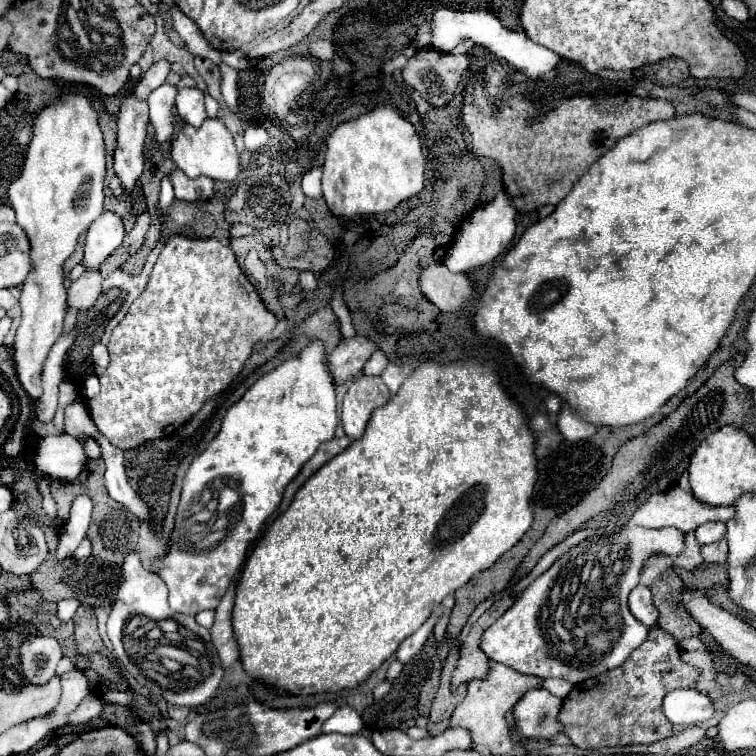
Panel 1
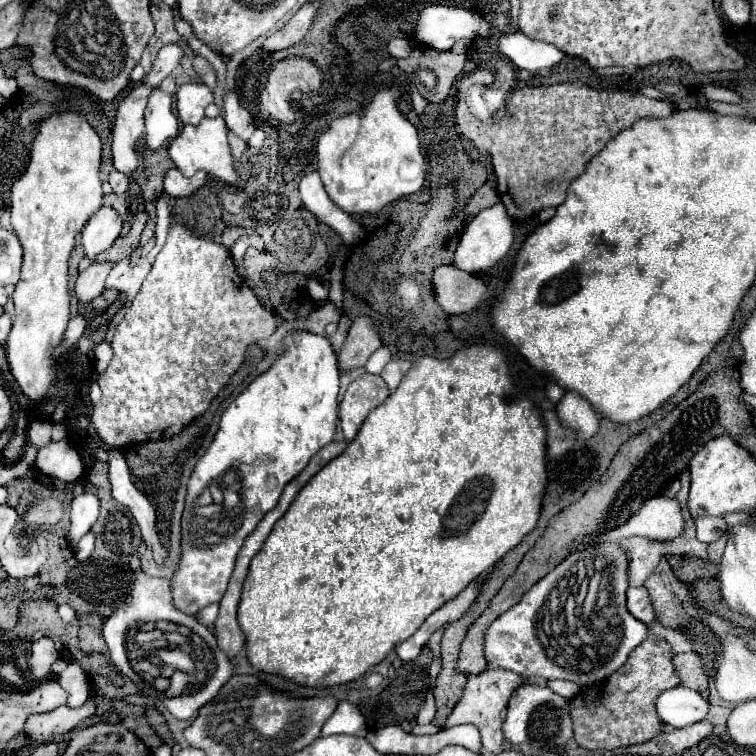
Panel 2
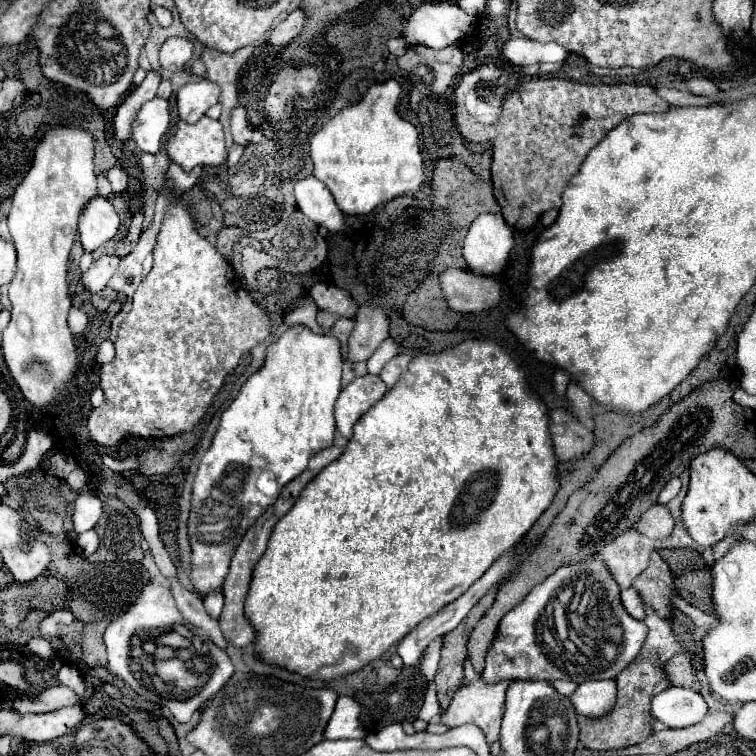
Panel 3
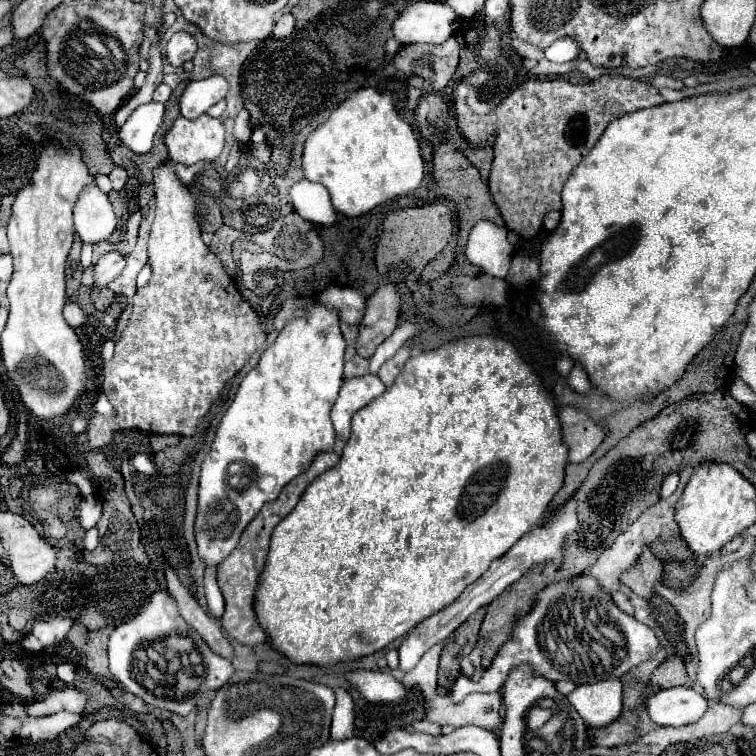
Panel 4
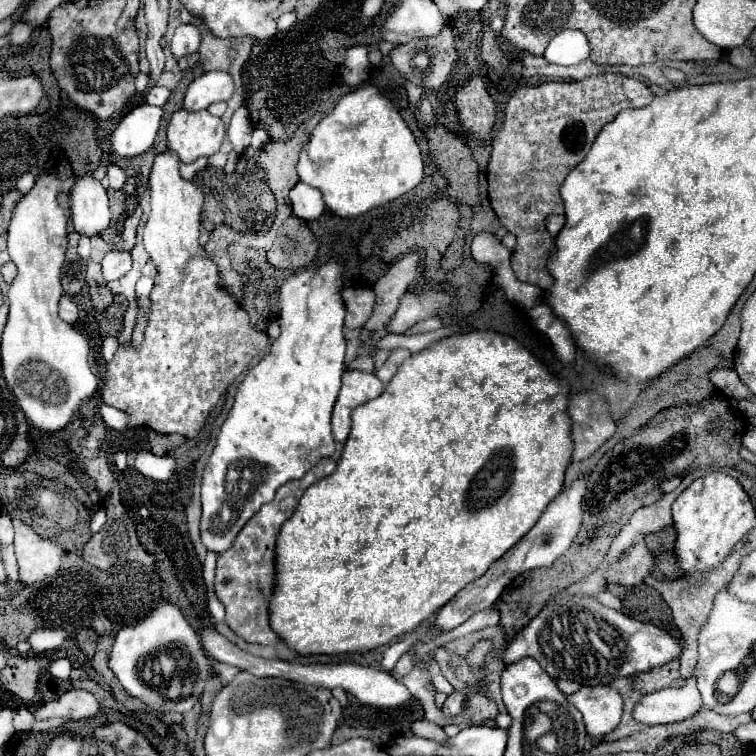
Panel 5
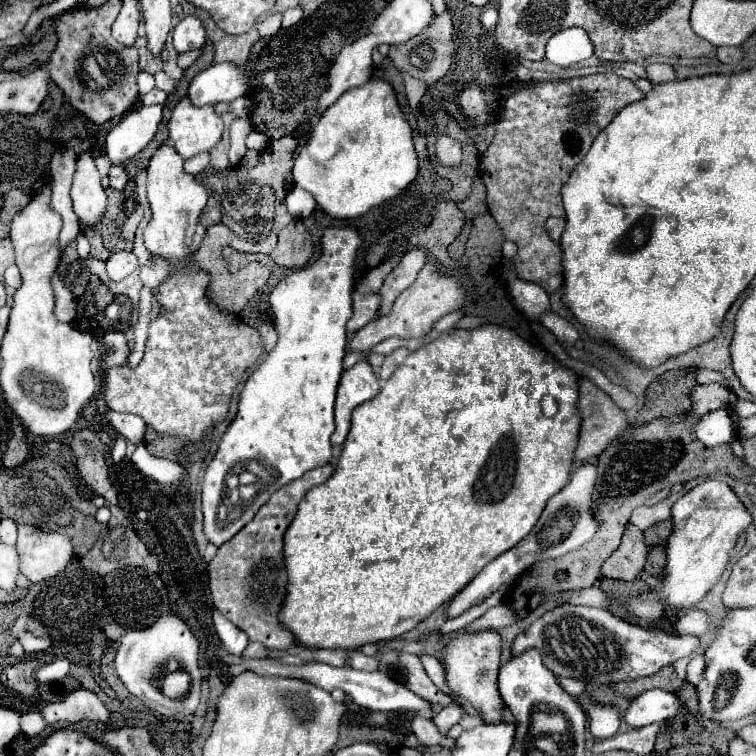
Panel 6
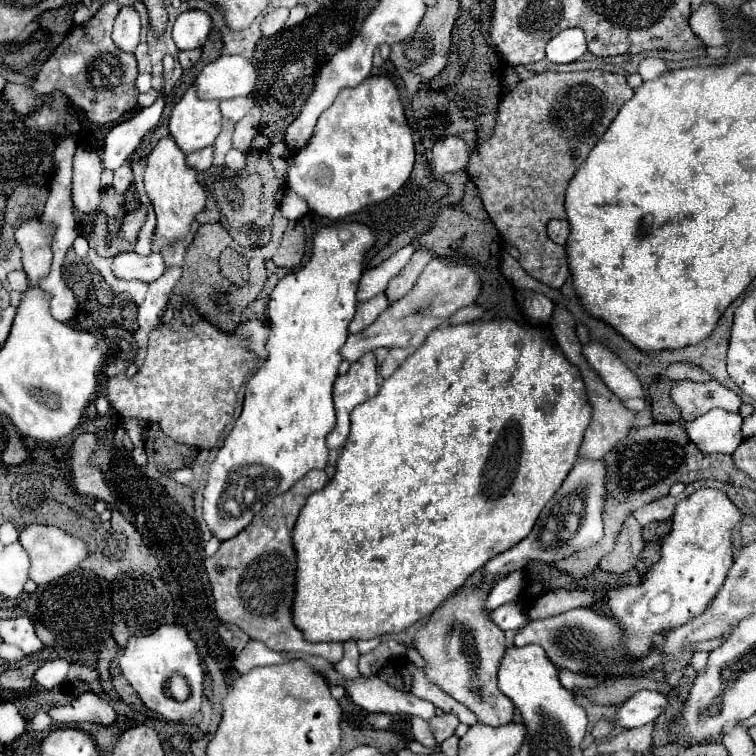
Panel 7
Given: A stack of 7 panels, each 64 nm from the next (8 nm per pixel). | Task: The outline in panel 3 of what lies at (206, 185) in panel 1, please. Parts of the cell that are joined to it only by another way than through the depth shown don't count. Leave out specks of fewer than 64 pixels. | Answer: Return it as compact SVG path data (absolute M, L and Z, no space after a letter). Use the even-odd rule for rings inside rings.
M170 164L170 168L168 168L166 176L174 180L174 184L176 184L176 190L178 190L178 192L186 192L188 188L192 188L192 186L194 186L194 182L198 180L200 172L202 172L202 166L196 166L196 168L192 168L190 172L186 172L186 170L182 170L178 164Z

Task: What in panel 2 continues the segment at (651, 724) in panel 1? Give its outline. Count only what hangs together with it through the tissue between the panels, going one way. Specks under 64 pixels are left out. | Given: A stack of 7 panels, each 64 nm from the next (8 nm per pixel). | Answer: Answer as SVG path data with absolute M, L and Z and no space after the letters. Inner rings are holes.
M648 636L640 644L628 662L608 676L602 702L594 706L582 704L580 698L570 700L570 716L574 720L574 740L588 750L614 750L620 746L642 744L660 734L660 718L654 708L654 700L660 692L676 686L680 680L672 666L670 646L662 638Z

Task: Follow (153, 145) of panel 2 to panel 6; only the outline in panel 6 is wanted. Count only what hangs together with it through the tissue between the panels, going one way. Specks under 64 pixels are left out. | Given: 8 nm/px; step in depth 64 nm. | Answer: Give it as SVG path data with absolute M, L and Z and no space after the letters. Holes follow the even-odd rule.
M140 106L126 114L106 136L106 156L110 164L122 164L138 154L156 134L162 120L162 106Z

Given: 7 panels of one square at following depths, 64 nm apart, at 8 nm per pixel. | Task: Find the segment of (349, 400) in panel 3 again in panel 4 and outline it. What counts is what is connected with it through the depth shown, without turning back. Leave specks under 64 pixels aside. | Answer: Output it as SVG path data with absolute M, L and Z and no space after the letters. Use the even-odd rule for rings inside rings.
M374 374L346 378L340 388L340 396L332 408L332 424L338 434L338 438L348 440L350 438L350 420L352 414L360 408L364 408L368 402L378 398L386 386L382 380Z

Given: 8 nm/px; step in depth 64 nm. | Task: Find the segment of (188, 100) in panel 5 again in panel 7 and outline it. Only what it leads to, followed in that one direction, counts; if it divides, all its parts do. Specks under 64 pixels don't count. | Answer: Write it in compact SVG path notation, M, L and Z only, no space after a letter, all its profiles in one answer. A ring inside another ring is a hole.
M220 56L204 66L196 84L204 100L228 100L250 96L258 82L256 66L244 56Z

